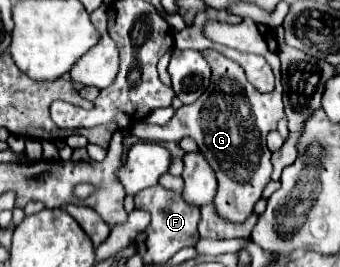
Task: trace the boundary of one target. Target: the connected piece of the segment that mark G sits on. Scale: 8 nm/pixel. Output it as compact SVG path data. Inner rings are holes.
M204 51L204 57L212 67L210 89L204 91L196 103L180 107L168 125L158 127L142 121L132 127L132 135L148 141L180 141L184 137L196 139L198 149L206 155L218 177L218 193L214 197L218 215L240 223L250 217L254 203L260 199L264 185L270 181L272 165L266 135L276 129L278 119L284 115L282 85L276 75L276 89L272 93L260 93L248 83L238 63L216 51Z

